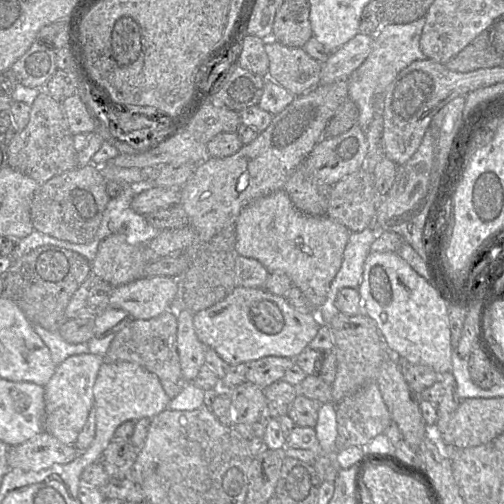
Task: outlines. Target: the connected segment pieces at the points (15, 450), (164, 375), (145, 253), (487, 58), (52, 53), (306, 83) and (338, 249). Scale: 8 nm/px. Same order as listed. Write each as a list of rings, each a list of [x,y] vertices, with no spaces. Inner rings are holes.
[[[43,431],[18,446],[9,447],[7,464],[10,469],[40,471],[54,464],[68,464],[78,453],[74,445],[65,445]]]
[[[168,310],[149,320],[132,320],[115,334],[104,362],[132,362],[155,374],[167,396],[176,397],[189,383],[183,376],[177,351],[177,316],[174,310]]]
[[[113,234],[99,244],[92,274],[115,288],[143,278],[146,265],[157,259],[145,245],[128,244],[124,235]]]
[[[488,29],[481,32],[445,66],[456,72],[470,72],[481,68],[501,66],[501,55],[490,40]]]
[[[35,40],[29,50],[10,68],[17,82],[28,88],[43,89],[58,69],[56,51]]]
[[[272,39],[265,41],[269,59],[267,76],[295,96],[317,87],[322,64],[306,53],[302,47],[288,47]]]
[[[282,189],[257,199],[242,209],[235,223],[236,242],[233,252],[258,260],[270,273],[286,274],[293,286],[301,290],[313,310],[318,310],[325,302],[330,284],[341,267],[350,233],[348,228],[328,216],[312,216],[298,210]]]

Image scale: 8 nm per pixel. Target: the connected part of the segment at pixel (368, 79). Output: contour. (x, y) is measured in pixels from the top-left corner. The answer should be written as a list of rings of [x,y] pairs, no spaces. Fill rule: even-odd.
[[[425,16],[406,24],[383,23],[373,36],[373,46],[365,61],[347,78],[348,96],[358,107],[357,124],[367,131],[376,113],[383,115],[384,98],[388,86],[412,62],[428,59],[420,48]]]

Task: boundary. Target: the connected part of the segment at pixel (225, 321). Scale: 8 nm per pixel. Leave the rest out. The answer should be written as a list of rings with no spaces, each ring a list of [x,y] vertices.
[[[236,286],[233,291],[227,295],[223,300],[219,301],[215,305],[201,310],[193,314],[193,326],[196,332],[198,339],[207,347],[215,350],[217,354],[229,365],[237,365],[240,363],[250,363],[252,361],[261,359],[267,356],[279,356],[279,357],[288,357],[295,358],[298,356],[305,348],[308,347],[309,343],[316,336],[319,327],[322,323],[320,322],[318,315],[315,311],[303,311],[298,310],[289,305],[284,296],[278,296],[272,294],[265,290],[264,288],[247,288],[243,286]]]

